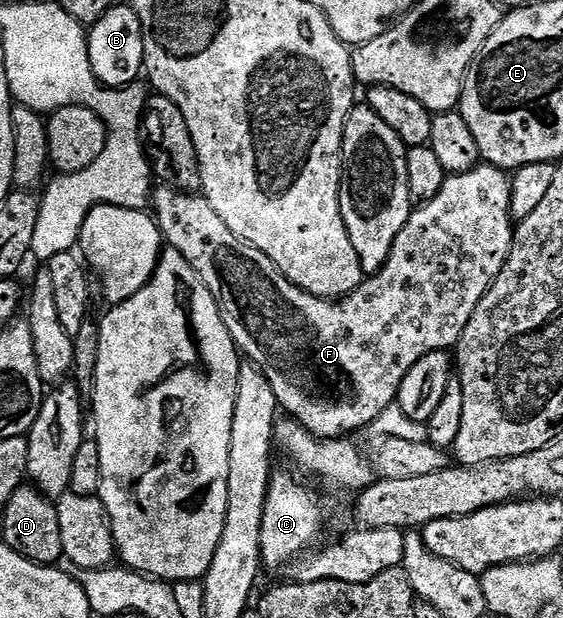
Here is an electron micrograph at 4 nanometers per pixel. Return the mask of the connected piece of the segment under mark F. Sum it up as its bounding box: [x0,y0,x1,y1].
[152,163,515,438]

